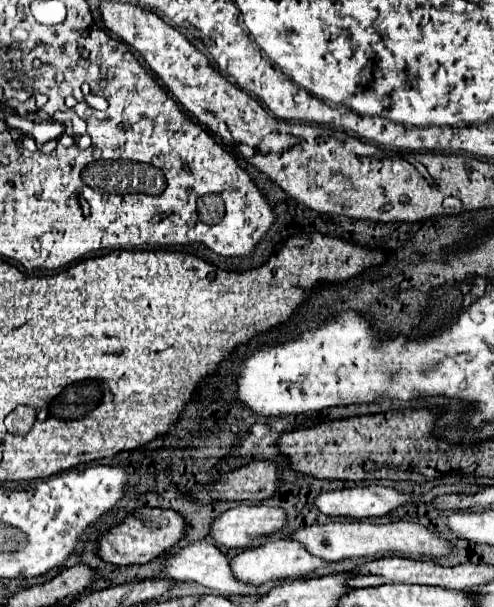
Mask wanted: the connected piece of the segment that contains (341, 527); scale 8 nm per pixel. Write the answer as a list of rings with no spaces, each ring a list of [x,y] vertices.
[[[330,522],[330,524],[314,524],[300,526],[290,536],[290,540],[300,542],[310,554],[326,560],[338,562],[352,556],[376,556],[386,552],[410,552],[410,554],[430,554],[430,556],[446,556],[452,546],[446,540],[440,540],[432,530],[414,524],[414,522],[390,522],[390,524],[370,524],[370,522]]]

